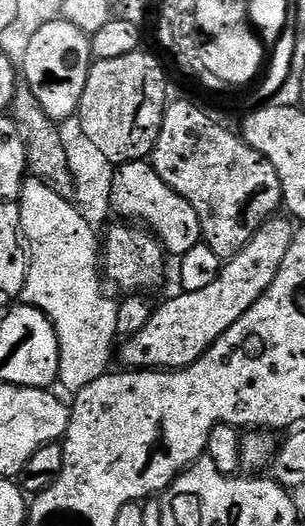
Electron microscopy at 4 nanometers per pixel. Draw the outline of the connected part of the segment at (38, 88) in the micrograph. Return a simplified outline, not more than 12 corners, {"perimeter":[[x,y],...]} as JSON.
{"perimeter":[[63,17],[32,32],[19,63],[47,117],[81,110],[90,36]]}

